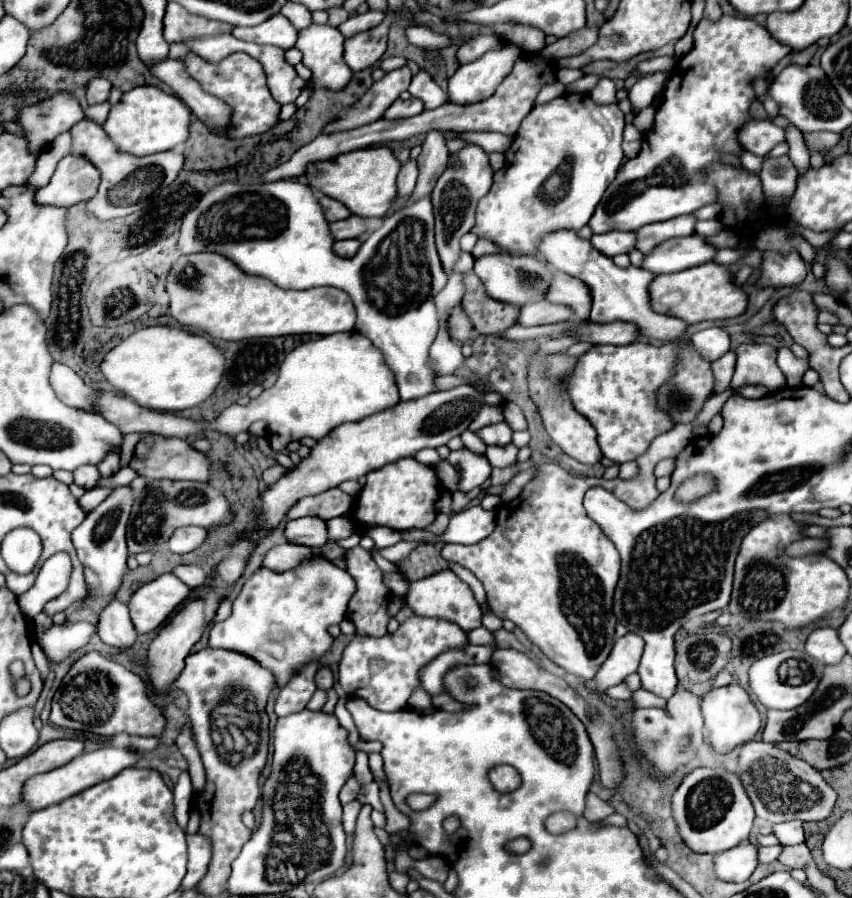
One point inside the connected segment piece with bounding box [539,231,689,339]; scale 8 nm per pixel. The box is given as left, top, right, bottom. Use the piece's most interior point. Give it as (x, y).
(619, 294)

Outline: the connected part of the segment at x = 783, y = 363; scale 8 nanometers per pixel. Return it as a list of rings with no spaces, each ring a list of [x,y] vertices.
[[[781,347],[781,349],[779,349],[777,365],[779,365],[781,371],[785,373],[789,387],[799,387],[799,385],[801,385],[803,373],[807,371],[807,363],[801,361],[801,359],[797,359],[797,357],[791,353],[791,349],[787,349],[787,347]]]

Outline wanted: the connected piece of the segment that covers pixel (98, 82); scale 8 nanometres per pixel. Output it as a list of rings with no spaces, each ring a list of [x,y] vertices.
[[[91,79],[89,87],[87,87],[87,103],[89,105],[97,105],[97,103],[109,101],[111,87],[113,85],[107,79]]]

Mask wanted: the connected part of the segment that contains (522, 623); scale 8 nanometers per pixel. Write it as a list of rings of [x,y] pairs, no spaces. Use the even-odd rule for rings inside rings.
[[[675,425],[675,429],[659,435],[639,457],[639,473],[633,479],[595,479],[595,477],[575,477],[567,473],[557,463],[543,463],[535,467],[535,477],[523,487],[519,495],[519,505],[515,509],[499,507],[499,513],[503,517],[497,517],[495,531],[475,543],[475,545],[457,545],[457,543],[445,543],[443,545],[443,559],[455,561],[463,567],[467,567],[485,587],[487,601],[491,605],[491,611],[499,619],[511,619],[527,637],[531,643],[535,643],[553,663],[563,667],[565,671],[591,681],[601,667],[601,663],[609,657],[613,647],[613,635],[617,619],[611,611],[613,605],[613,589],[619,579],[619,553],[615,545],[605,537],[605,533],[597,527],[595,521],[591,521],[583,509],[583,495],[589,487],[603,487],[621,501],[625,501],[631,509],[643,509],[651,501],[657,499],[659,491],[655,487],[655,475],[653,467],[657,461],[665,457],[675,457],[689,441],[693,439],[693,425]]]

